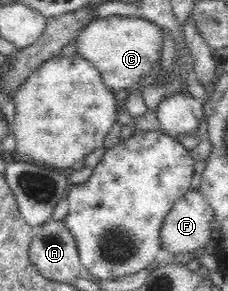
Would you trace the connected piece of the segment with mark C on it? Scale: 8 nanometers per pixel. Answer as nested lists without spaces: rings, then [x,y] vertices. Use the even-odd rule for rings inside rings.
[[[110,16],[93,19],[82,27],[76,35],[78,56],[92,64],[104,81],[104,85],[112,92],[131,88],[143,81],[146,75],[152,73],[152,67],[160,59],[163,49],[164,31],[143,18],[127,16]]]

